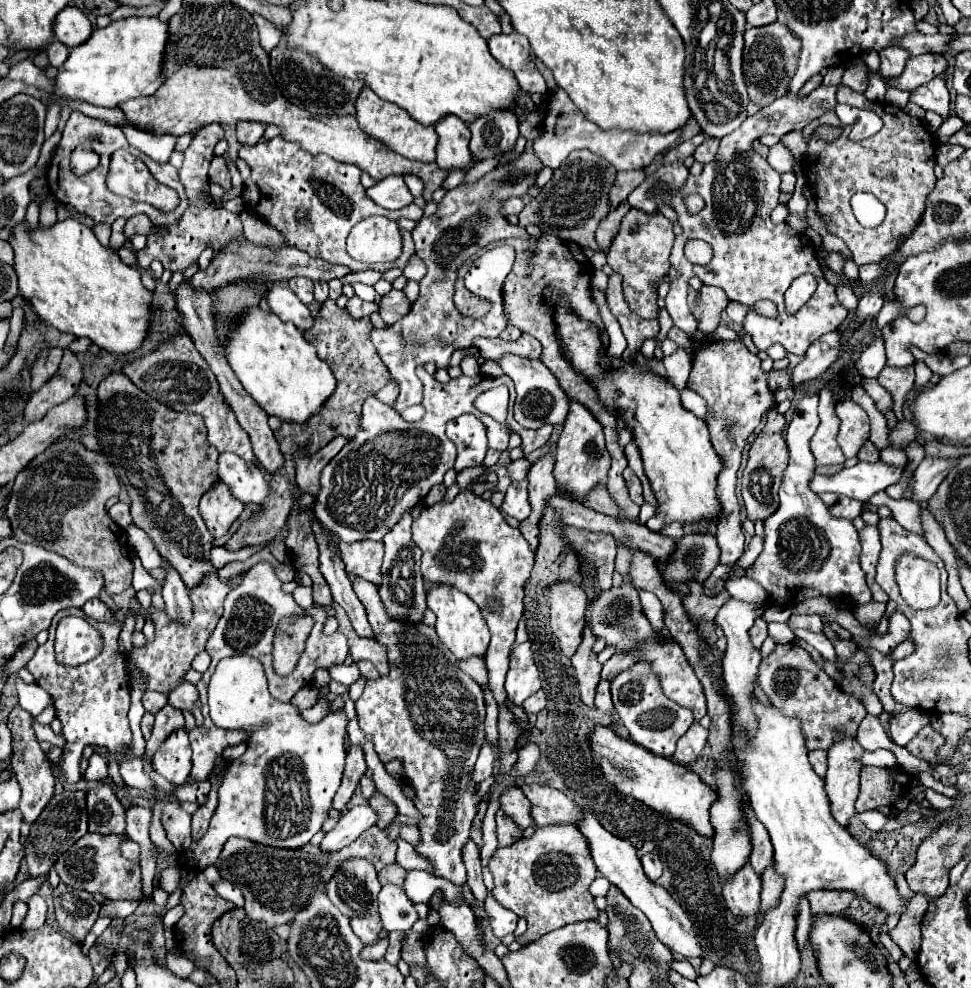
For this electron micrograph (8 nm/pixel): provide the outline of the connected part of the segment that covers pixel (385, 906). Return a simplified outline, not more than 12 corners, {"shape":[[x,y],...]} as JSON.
{"shape":[[382,886],[378,912],[386,932],[408,932],[418,920],[400,886]]}

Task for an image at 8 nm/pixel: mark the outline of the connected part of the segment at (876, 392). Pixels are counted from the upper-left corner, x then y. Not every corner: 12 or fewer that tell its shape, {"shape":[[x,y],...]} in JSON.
{"shape":[[862,378],[862,386],[880,412],[892,408],[892,398],[876,380]]}

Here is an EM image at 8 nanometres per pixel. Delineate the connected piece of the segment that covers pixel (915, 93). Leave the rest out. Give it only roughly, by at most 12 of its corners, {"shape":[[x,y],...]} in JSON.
{"shape":[[942,78],[912,90],[910,102],[948,118],[951,99]]}

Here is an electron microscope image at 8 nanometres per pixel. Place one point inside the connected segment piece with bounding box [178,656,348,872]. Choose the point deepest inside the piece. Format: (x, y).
(278, 793)

